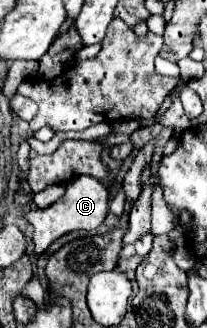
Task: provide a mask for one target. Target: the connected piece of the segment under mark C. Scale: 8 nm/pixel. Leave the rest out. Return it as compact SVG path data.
M79 175L77 179L69 181L67 183L67 191L61 199L57 199L51 207L47 209L37 209L37 211L31 211L25 215L25 219L35 227L35 233L33 233L33 243L35 243L35 253L43 253L55 239L59 239L61 235L69 233L69 231L75 231L75 229L85 229L85 231L93 231L97 229L107 213L109 213L109 191L107 187L93 179L91 175Z

